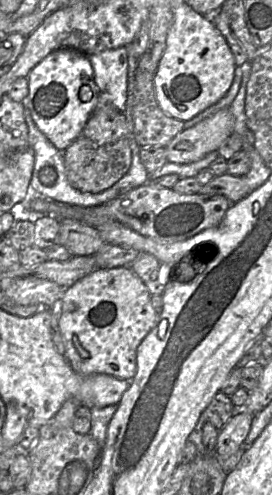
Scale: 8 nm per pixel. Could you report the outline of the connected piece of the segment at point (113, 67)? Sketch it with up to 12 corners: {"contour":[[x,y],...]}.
{"contour":[[125,46],[87,55],[100,92],[122,113],[128,96]]}

